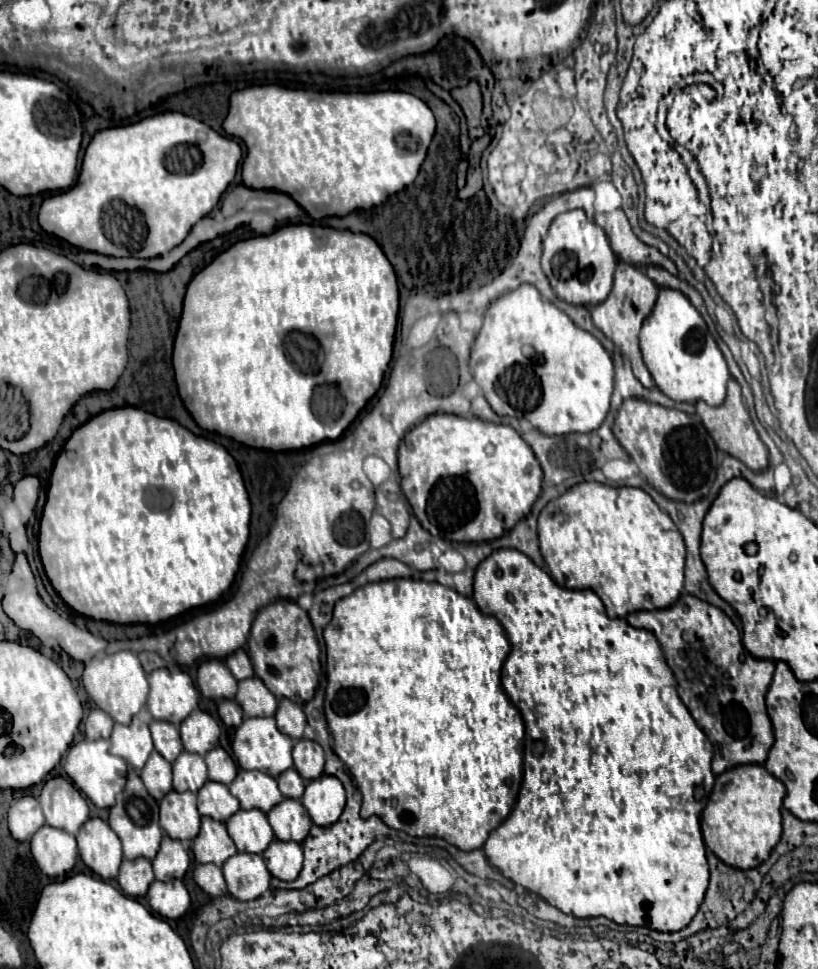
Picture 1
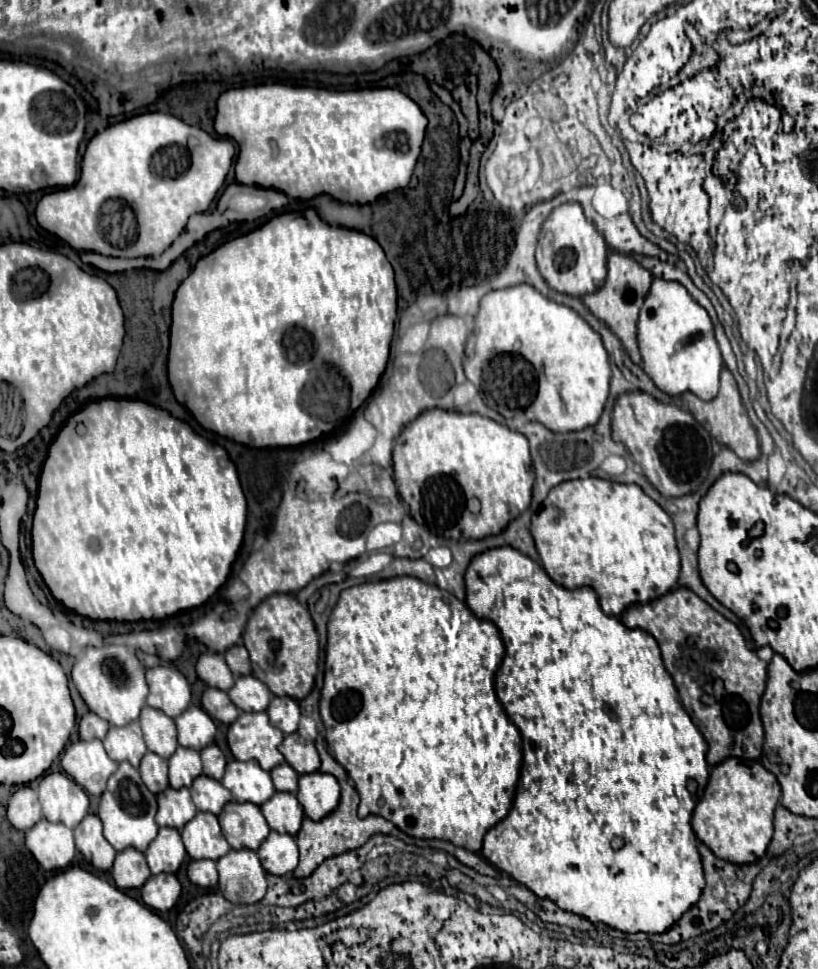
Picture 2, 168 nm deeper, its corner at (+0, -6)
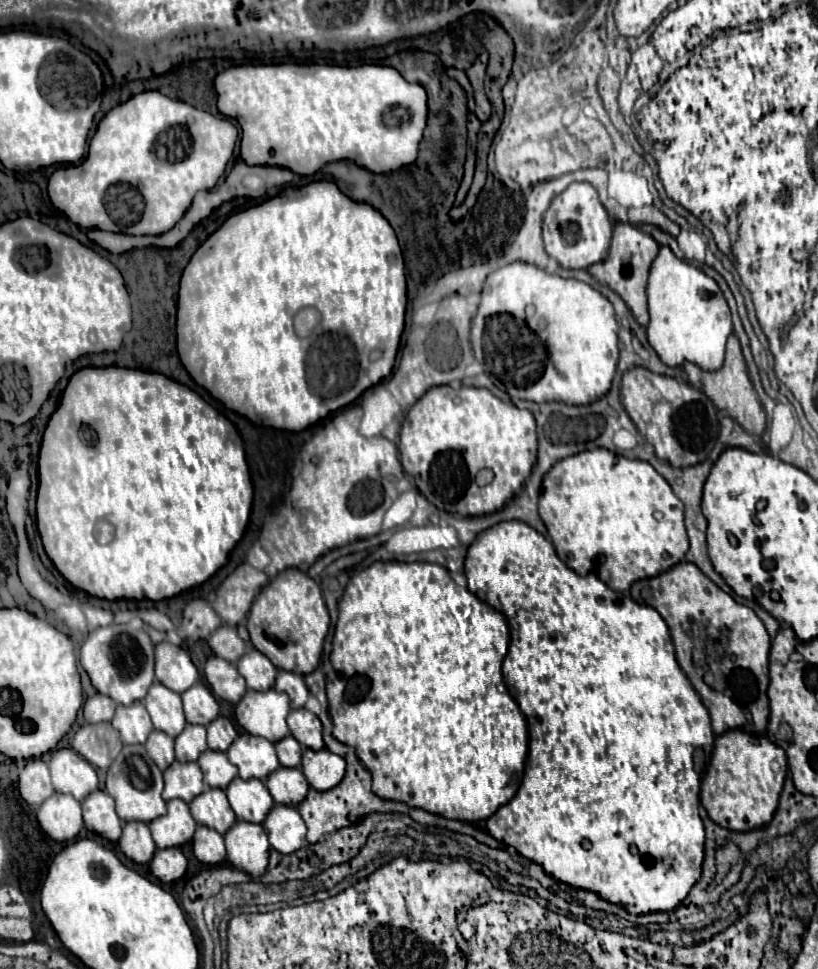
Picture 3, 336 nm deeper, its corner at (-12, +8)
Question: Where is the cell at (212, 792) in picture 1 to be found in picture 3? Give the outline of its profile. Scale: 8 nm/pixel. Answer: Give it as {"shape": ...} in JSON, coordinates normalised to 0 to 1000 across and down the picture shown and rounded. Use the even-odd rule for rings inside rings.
{"shape":[[[251,774],[241,784],[248,795],[248,807],[256,813],[278,813],[278,809],[290,801],[290,791],[278,784],[273,776]]]}

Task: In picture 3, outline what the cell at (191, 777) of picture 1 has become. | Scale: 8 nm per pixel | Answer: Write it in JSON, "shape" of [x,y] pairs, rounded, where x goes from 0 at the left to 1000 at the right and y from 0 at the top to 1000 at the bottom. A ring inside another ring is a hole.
{"shape":[[[229,747],[224,755],[214,762],[214,782],[221,786],[241,784],[241,780],[253,774],[253,764],[251,764],[251,749],[243,747]]]}

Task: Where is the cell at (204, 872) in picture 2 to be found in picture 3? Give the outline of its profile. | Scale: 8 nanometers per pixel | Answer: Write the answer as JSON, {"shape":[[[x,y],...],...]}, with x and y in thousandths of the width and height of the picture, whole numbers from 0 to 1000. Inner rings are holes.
{"shape":[[[241,852],[238,863],[236,863],[236,881],[241,883],[241,888],[246,888],[251,892],[275,890],[278,881],[275,881],[273,863],[260,854]]]}

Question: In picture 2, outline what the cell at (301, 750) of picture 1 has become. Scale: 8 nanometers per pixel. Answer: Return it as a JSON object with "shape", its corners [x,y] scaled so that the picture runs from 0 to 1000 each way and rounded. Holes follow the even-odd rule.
{"shape":[[[363,755],[353,757],[344,768],[344,778],[348,780],[351,788],[366,799],[388,797],[392,791],[392,782],[383,766],[368,762]]]}

